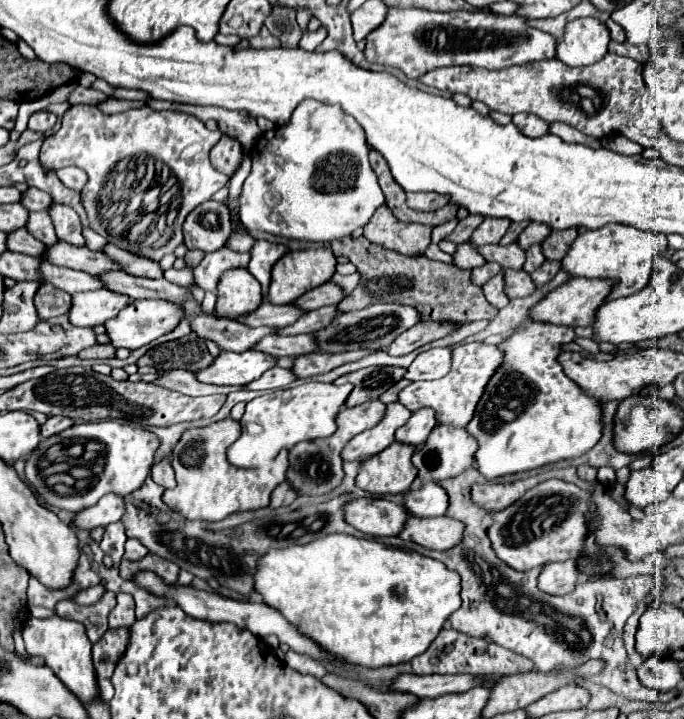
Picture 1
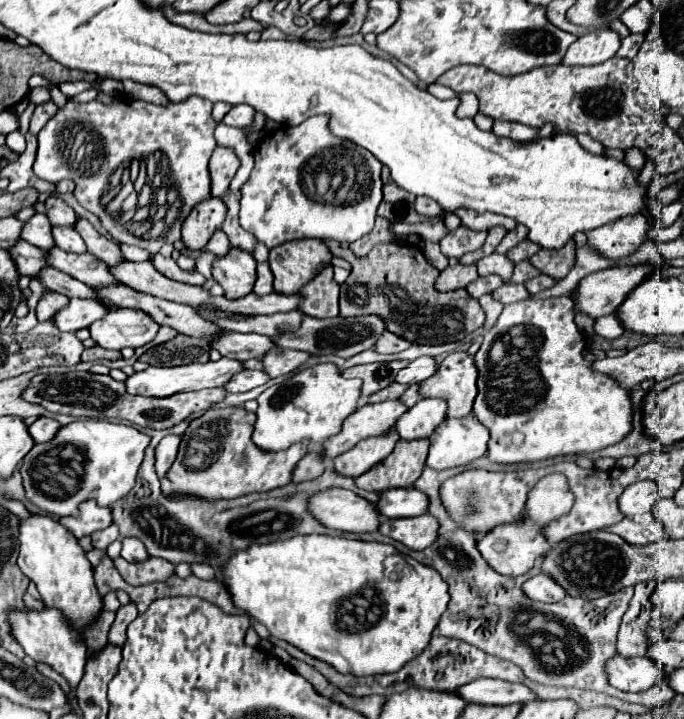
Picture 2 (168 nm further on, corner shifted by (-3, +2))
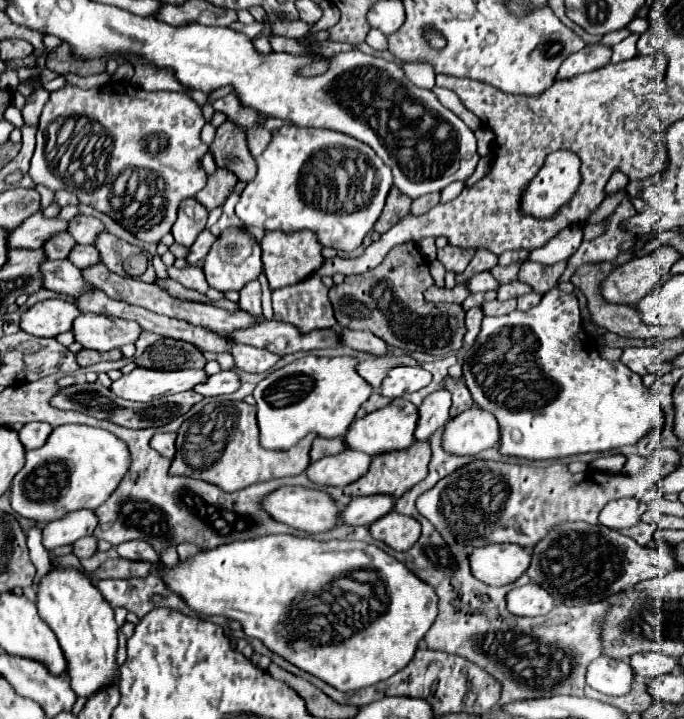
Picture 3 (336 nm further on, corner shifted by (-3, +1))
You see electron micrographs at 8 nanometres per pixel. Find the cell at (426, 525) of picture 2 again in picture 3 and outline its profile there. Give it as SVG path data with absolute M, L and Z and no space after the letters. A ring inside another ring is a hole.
M391 511L385 515L385 519L377 519L373 525L369 525L369 531L375 539L385 541L395 551L409 551L413 543L421 537L421 523L413 517L405 517L397 511Z

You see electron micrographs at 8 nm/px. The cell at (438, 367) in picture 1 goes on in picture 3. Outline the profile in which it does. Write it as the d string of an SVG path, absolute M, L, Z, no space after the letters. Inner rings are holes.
M421 365L415 367L395 367L389 371L381 385L381 395L397 399L405 393L413 393L431 383L431 373Z

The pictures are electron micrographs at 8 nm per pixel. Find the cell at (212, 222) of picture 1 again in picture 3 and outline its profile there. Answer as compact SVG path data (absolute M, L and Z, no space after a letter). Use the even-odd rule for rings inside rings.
M185 199L179 205L179 217L177 217L173 231L171 231L175 241L185 247L191 247L193 241L197 239L197 235L205 229L207 217L209 217L209 211L205 207L201 207L199 201Z

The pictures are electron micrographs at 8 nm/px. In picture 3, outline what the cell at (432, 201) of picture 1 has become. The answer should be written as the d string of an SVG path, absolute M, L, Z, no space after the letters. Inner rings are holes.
M429 193L429 195L423 195L419 199L413 201L411 205L411 215L425 215L431 207L435 207L439 203L439 193Z

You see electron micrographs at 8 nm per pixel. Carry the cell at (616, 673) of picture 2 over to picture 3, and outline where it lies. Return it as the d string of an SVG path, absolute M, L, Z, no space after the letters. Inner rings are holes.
M607 655L597 657L587 667L587 683L607 695L625 695L631 691L633 685L633 669L627 661L613 659Z

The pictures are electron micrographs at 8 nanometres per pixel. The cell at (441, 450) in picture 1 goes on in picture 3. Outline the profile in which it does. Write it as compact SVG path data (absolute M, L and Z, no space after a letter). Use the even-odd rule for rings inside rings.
M477 405L447 421L443 429L443 447L449 455L477 455L499 445L499 423Z

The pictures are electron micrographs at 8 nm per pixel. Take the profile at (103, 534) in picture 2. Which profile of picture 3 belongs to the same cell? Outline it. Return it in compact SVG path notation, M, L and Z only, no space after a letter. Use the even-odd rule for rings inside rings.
M93 535L81 537L81 539L77 539L77 541L73 543L73 547L75 547L73 553L75 553L79 559L91 557L93 553L97 553L97 537L93 537Z

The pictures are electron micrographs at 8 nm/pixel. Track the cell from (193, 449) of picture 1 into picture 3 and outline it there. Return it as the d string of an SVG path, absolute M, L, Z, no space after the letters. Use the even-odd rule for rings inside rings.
M211 401L207 403L195 417L187 419L177 433L177 453L175 459L169 467L169 475L185 475L193 479L201 479L207 483L213 483L221 487L223 491L239 491L245 489L253 483L261 481L271 481L271 479L281 479L281 477L293 477L299 475L307 469L309 465L309 449L311 441L315 435L307 435L301 439L295 447L287 451L269 451L259 445L259 435L257 435L257 419L255 419L255 407L247 405L245 401Z

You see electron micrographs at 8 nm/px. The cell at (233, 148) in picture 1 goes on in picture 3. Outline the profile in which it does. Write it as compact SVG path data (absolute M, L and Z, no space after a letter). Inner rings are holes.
M217 167L215 173L209 175L205 189L201 189L195 199L211 211L211 209L215 209L217 205L221 205L225 201L225 197L231 193L231 187L235 183L237 183L237 175Z

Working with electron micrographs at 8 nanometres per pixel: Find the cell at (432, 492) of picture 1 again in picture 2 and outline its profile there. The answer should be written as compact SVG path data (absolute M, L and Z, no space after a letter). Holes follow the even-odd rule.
M393 488L379 494L375 510L383 518L407 518L427 512L427 498L415 488Z

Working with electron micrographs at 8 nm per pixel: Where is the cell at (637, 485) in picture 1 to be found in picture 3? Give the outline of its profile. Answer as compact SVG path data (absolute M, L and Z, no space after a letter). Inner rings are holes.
M615 499L613 503L607 503L607 507L601 511L599 521L601 525L611 529L625 529L625 527L633 527L645 511L647 511L647 505L643 501Z

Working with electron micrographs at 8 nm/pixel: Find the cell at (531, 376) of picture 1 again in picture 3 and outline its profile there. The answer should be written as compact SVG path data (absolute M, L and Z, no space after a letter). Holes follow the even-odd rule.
M553 287L551 291L547 291L543 295L543 299L539 301L539 305L531 307L529 311L517 311L515 309L509 315L485 317L479 337L475 339L473 347L463 357L463 379L467 383L467 389L473 395L475 405L481 407L483 411L493 413L497 417L499 429L501 429L499 451L501 451L501 455L509 455L509 457L521 457L521 459L541 461L541 459L561 459L561 457L571 457L571 455L591 453L591 451L595 451L595 453L607 453L607 451L613 451L613 449L623 447L623 445L633 445L643 435L647 435L653 427L661 427L663 425L663 413L661 413L657 397L653 397L645 389L641 377L637 373L629 371L627 365L623 365L621 361L605 361L605 359L601 359L601 355L599 355L599 351L595 347L595 339L581 325L581 311L579 311L577 297L569 295L569 293L563 293L559 287Z

